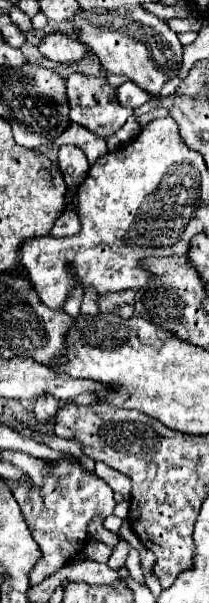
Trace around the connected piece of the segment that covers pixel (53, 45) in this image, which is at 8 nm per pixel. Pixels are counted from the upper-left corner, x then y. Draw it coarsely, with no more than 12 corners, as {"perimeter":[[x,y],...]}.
{"perimeter":[[62,32],[44,34],[38,50],[52,62],[78,62],[86,48]]}

